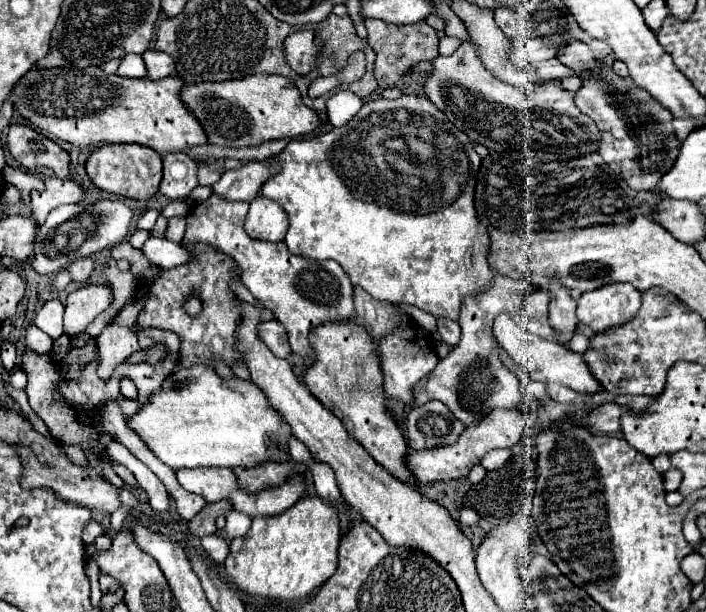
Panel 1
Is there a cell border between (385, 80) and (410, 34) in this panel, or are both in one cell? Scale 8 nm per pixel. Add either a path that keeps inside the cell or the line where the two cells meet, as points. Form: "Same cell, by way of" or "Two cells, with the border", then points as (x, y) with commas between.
Same cell, by way of (403, 65)

